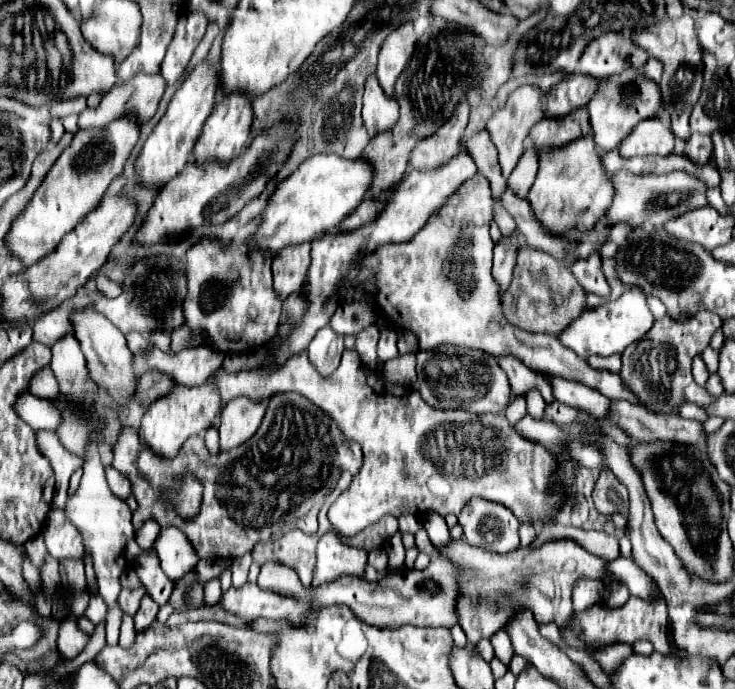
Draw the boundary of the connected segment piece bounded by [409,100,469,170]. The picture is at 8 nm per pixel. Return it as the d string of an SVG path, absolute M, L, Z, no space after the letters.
M465 100L463 104L459 104L459 108L455 108L455 116L451 116L451 120L447 120L447 124L443 124L443 128L435 132L435 136L429 136L415 146L409 160L411 168L433 170L447 164L451 156L457 156L461 150L463 132L467 128L467 116L469 106Z

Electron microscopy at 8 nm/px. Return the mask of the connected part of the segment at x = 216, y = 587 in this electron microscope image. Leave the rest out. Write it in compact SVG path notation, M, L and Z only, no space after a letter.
M213 578L205 586L205 604L207 606L217 604L219 602L219 596L221 596L221 582L219 582L219 578Z

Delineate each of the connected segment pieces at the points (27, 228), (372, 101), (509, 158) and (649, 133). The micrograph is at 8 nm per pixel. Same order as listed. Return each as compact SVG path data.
M135 114L119 118L103 130L77 130L73 142L51 166L51 174L47 172L43 184L31 196L27 208L15 218L9 232L5 234L3 244L7 252L27 266L55 250L63 234L79 224L79 220L83 220L83 216L91 212L95 204L99 204L111 180L121 174L125 160L137 144L137 138L139 126Z
M375 74L365 80L363 94L363 122L369 136L391 130L399 118L399 104L385 94Z
M519 86L509 96L507 104L501 110L497 110L493 114L493 118L487 122L487 130L491 134L491 142L499 150L499 166L501 166L501 174L505 178L509 178L509 174L517 166L517 160L521 158L521 154L525 150L525 138L529 136L531 128L545 116L541 100L543 100L543 92L539 88L535 88L535 86Z
M657 118L643 120L627 140L623 140L619 152L625 158L631 156L649 156L649 154L659 154L659 156L669 156L675 148L675 136L667 124L663 124Z

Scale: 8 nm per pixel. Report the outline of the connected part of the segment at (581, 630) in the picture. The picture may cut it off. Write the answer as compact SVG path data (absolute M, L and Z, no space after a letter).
M655 586L655 600L643 600L639 596L631 596L623 606L617 606L617 608L607 608L603 602L597 602L583 612L573 612L569 624L559 628L559 634L569 648L575 648L575 650L581 650L587 654L595 654L597 650L609 646L609 644L617 644L617 642L635 644L639 640L651 642L655 646L655 650L661 654L671 654L671 642L669 642L669 632L667 632L667 614L669 614L667 602L665 602L659 586Z

